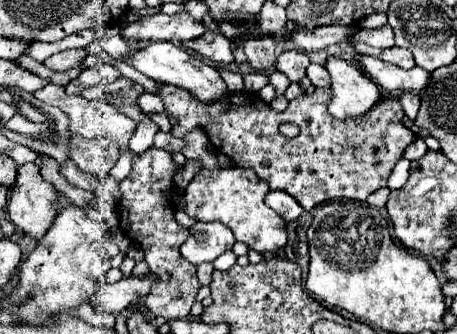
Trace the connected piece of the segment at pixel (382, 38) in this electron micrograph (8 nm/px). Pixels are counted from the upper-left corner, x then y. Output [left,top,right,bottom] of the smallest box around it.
[350,25,394,49]

